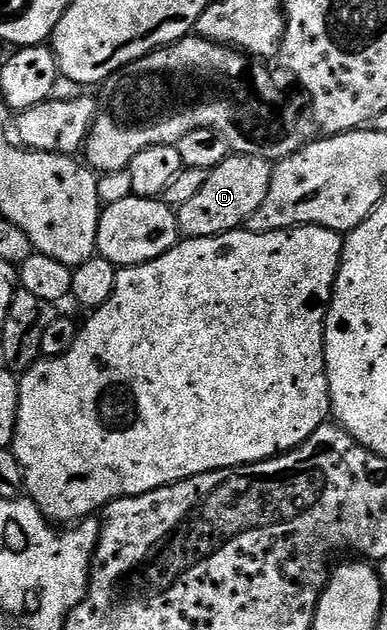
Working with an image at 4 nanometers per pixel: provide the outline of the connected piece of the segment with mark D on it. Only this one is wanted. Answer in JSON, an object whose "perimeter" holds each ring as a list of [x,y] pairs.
{"perimeter":[[[230,154],[217,168],[209,171],[202,190],[183,204],[176,213],[181,233],[185,237],[220,236],[223,232],[234,232],[247,225],[250,214],[262,206],[270,190],[273,165],[257,156]]]}

